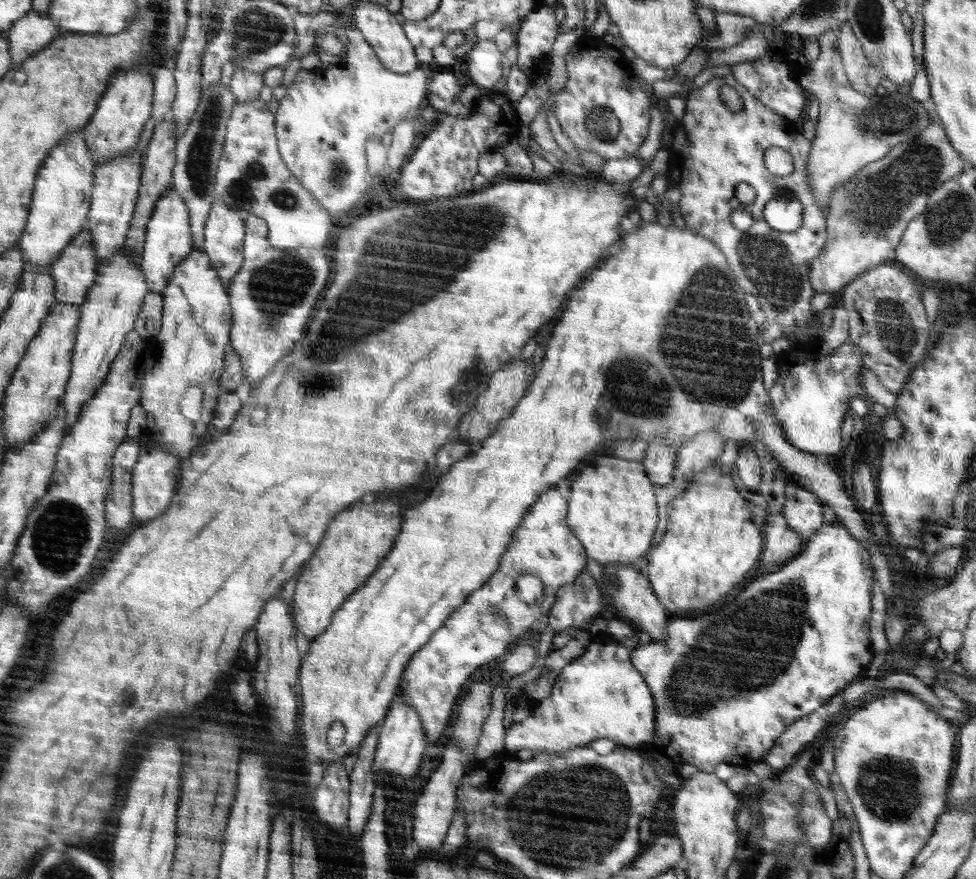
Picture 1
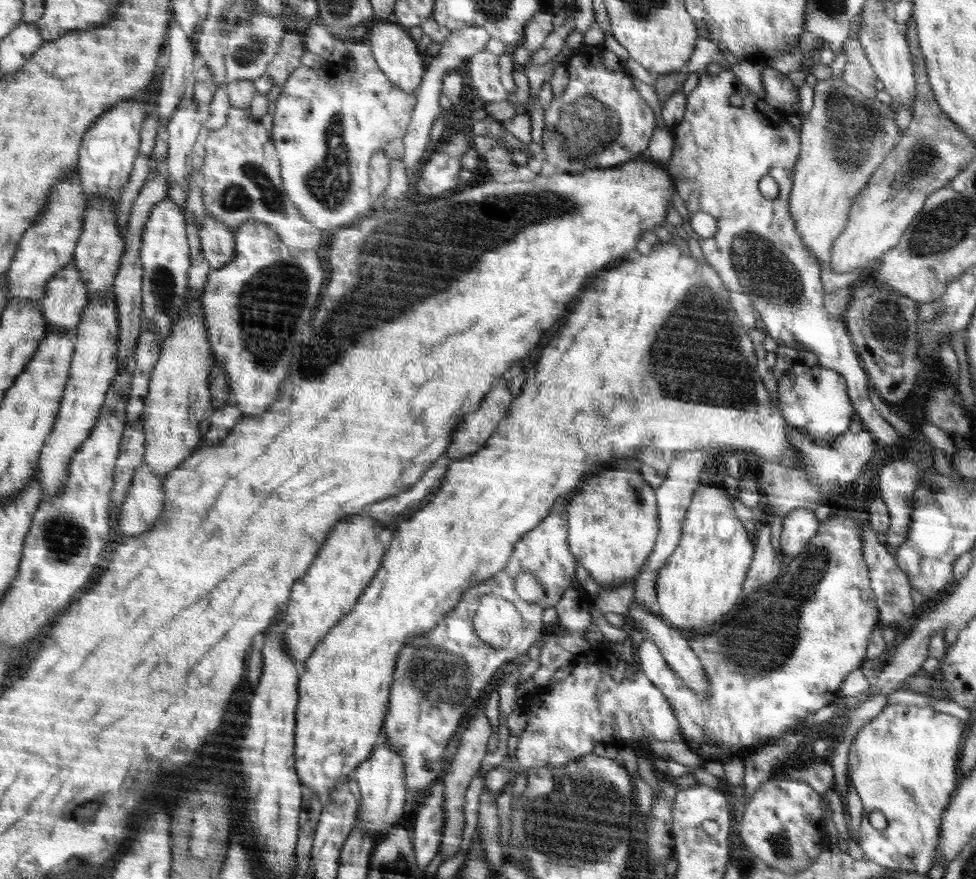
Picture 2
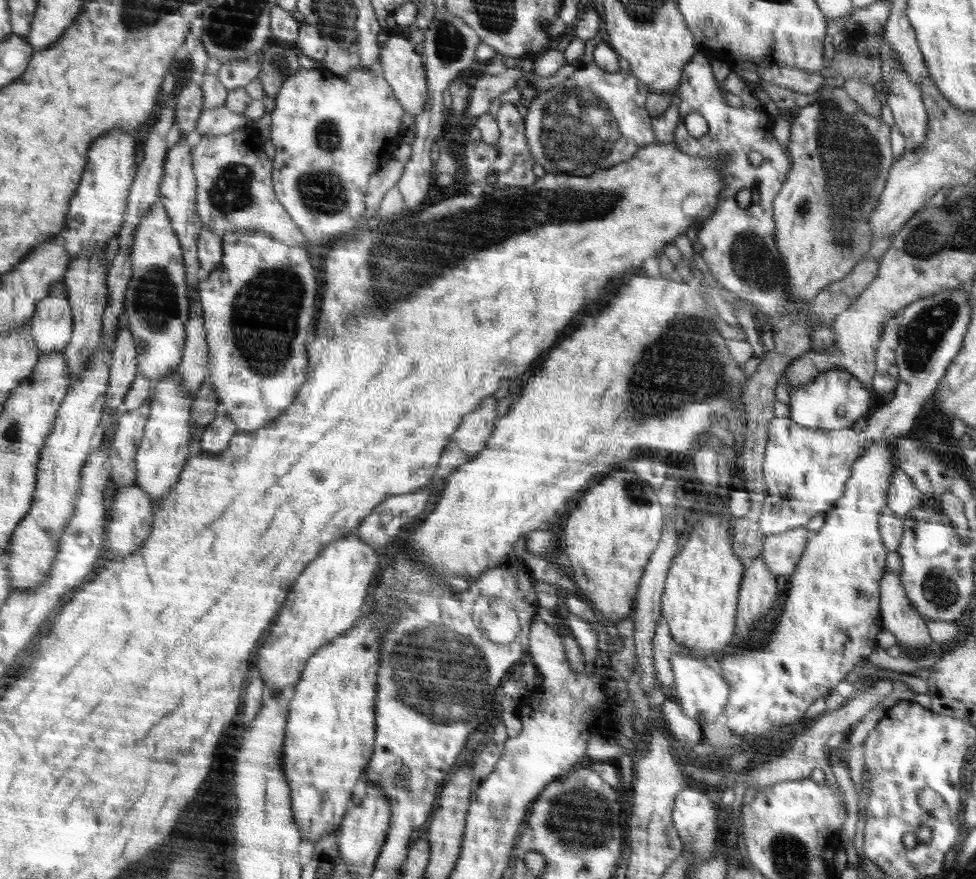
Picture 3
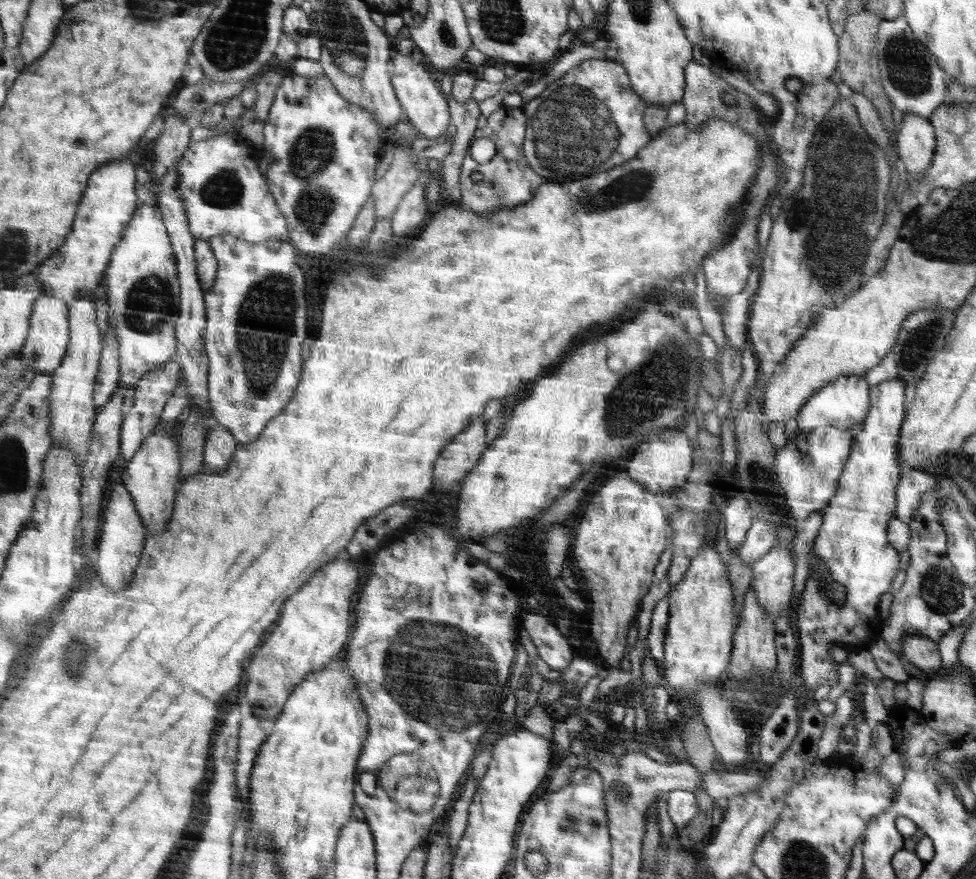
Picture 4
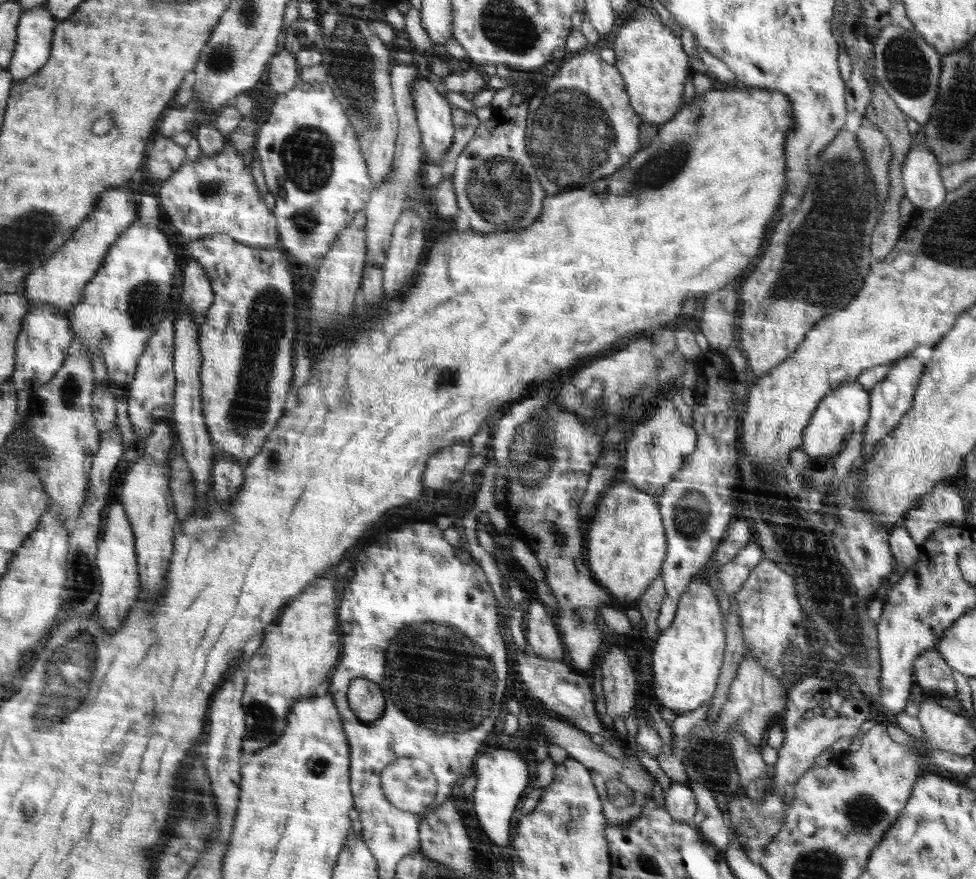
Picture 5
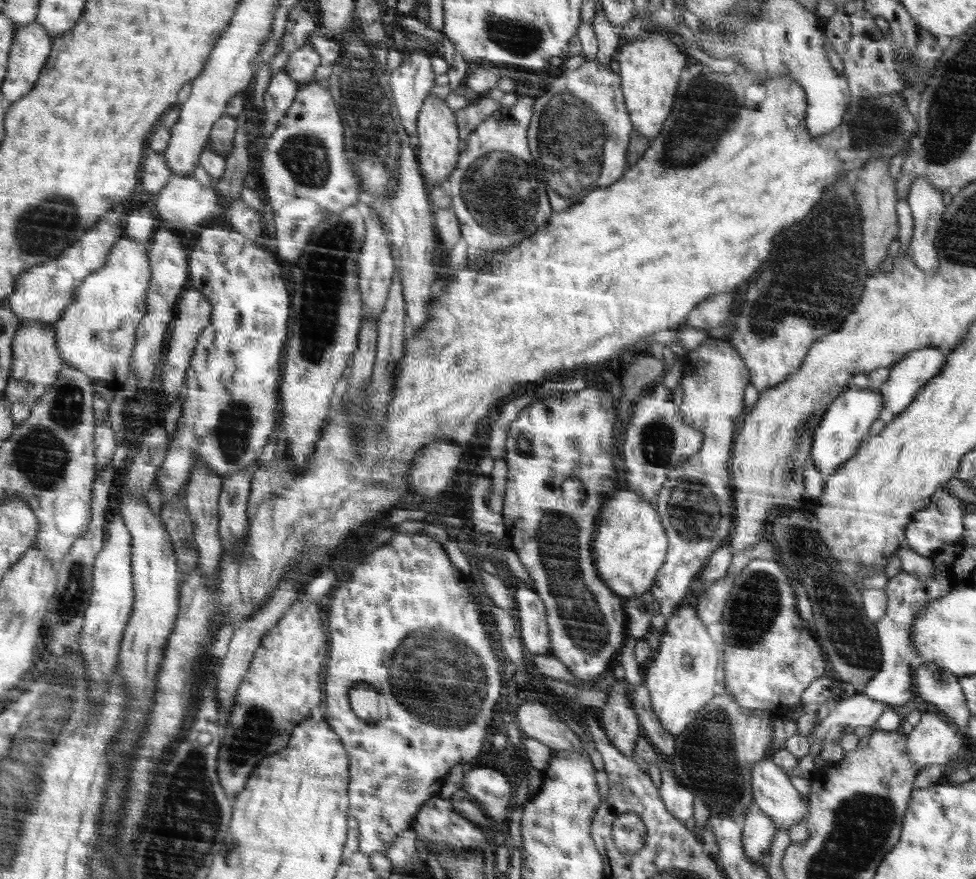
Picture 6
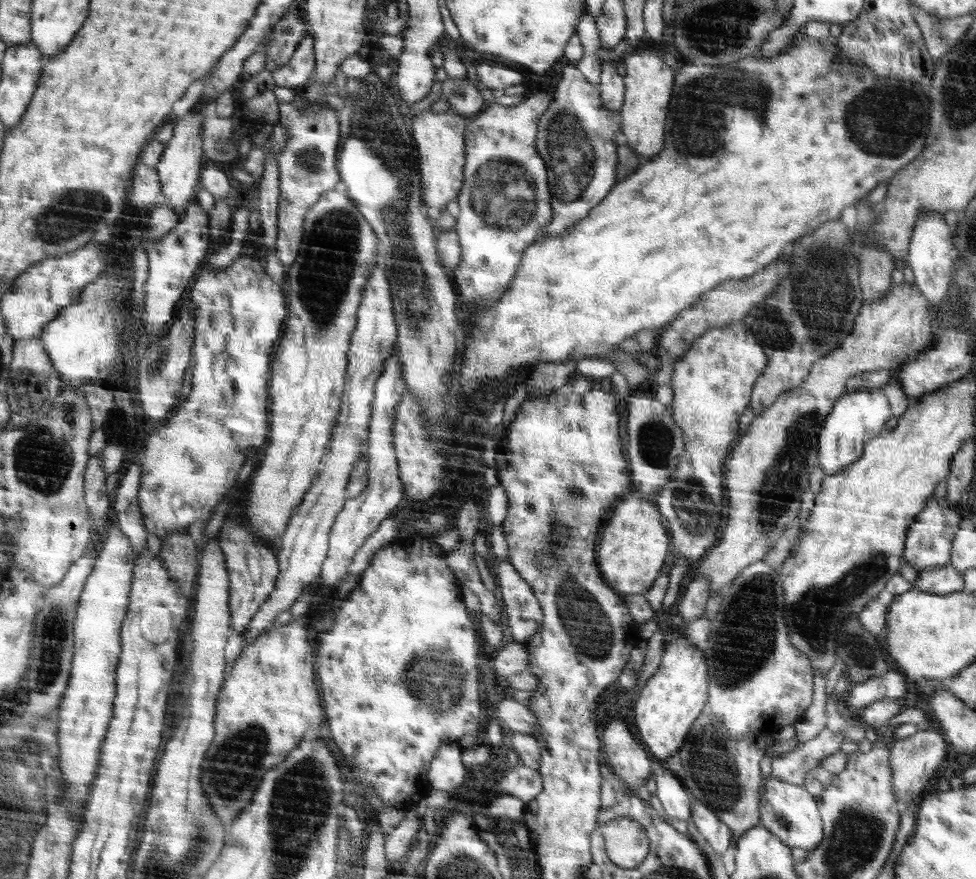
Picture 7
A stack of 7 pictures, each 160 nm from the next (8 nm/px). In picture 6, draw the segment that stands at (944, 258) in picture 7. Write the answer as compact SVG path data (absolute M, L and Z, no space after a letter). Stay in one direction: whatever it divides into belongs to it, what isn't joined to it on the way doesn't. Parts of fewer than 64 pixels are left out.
M918 178L906 200L914 219L913 237L909 244L914 263L926 274L934 274L938 268L938 252L934 242L938 238L938 228L942 226L945 214L943 196L934 190L926 178Z

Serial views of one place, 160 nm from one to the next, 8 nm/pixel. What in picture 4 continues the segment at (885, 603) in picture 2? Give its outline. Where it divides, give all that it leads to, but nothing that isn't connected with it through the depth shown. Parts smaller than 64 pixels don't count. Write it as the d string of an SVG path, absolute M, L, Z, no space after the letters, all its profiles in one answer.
M915 636L906 638L904 654L908 661L922 672L934 677L943 670L937 643L930 638Z

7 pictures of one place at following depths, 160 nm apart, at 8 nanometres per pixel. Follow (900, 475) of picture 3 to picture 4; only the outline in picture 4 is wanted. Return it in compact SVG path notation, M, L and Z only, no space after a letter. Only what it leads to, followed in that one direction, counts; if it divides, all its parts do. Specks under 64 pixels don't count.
M907 470L897 486L896 518L906 524L912 522L922 506L922 496L926 490L936 486L936 480L928 472Z

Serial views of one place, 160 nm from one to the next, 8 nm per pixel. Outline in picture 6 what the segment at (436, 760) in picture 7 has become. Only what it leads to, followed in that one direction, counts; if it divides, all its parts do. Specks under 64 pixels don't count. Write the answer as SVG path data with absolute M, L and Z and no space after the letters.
M473 766L473 769L464 773L460 788L474 796L479 803L478 806L484 808L494 822L498 824L506 824L504 820L508 822L506 814L512 798L512 788L508 776L500 770L488 766L480 768Z

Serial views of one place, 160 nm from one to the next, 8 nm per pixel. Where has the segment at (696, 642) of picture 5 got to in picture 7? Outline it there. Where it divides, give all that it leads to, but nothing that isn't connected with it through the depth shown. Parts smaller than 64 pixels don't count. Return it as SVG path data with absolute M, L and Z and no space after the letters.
M682 634L676 640L667 641L658 670L646 681L633 704L638 736L660 762L683 748L694 722L706 706L708 683L703 649L690 644Z

